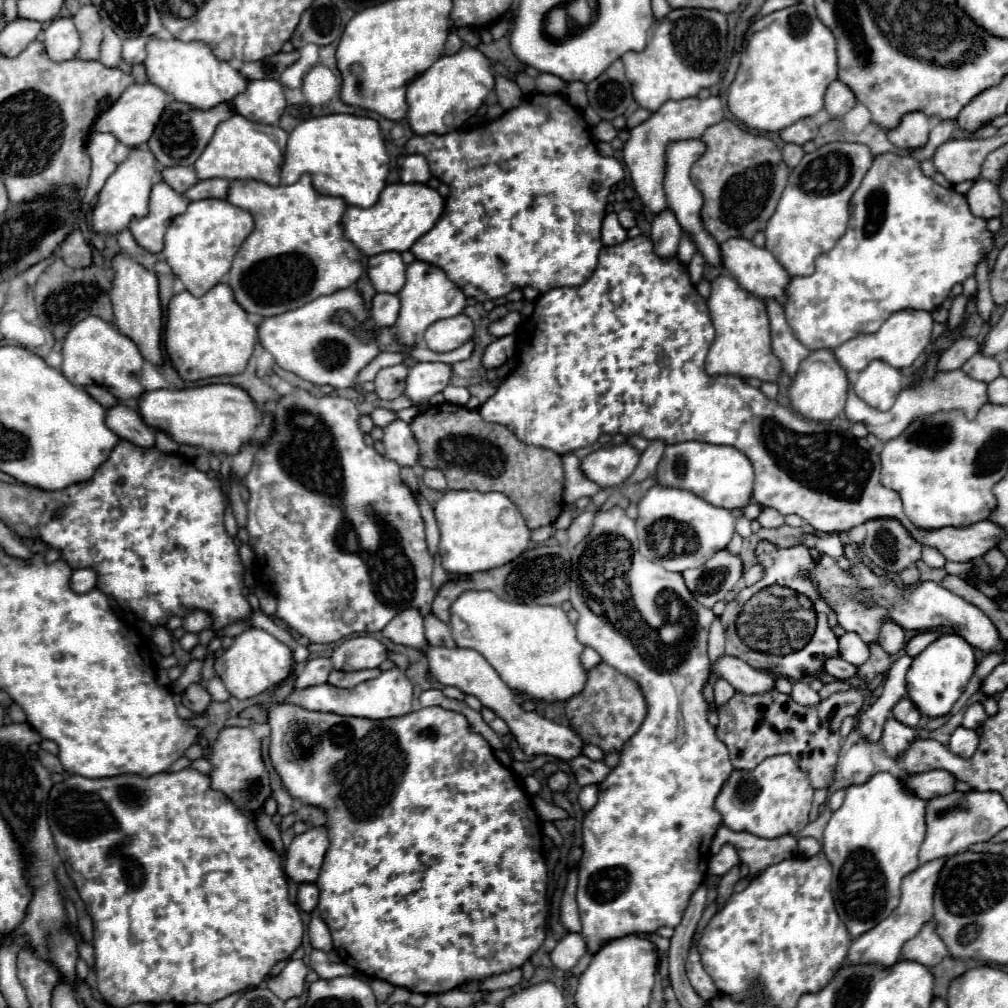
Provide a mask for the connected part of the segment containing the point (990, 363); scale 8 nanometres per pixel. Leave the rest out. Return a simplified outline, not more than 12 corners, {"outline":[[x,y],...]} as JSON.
{"outline":[[976,353],[962,371],[976,381],[990,383],[1000,377],[994,357]]}

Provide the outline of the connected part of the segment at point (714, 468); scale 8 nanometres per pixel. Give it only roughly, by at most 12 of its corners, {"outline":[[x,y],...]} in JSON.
{"outline":[[666,445],[660,487],[744,509],[754,469],[736,447]]}

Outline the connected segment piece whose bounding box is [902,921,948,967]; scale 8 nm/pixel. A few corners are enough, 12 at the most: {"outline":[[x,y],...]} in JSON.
{"outline":[[934,923],[910,939],[902,957],[926,967],[948,955]]}

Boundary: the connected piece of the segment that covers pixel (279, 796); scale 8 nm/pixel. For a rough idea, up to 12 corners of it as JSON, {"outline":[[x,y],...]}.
{"outline":[[272,789],[280,815],[292,813],[292,799],[286,789]]}

